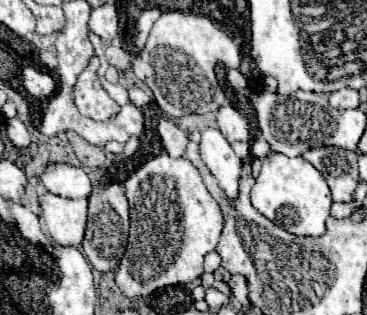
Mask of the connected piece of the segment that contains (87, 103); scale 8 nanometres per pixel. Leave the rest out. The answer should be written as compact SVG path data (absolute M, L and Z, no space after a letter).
M92 57L88 67L80 73L76 87L74 87L74 105L84 117L90 117L94 121L106 121L114 117L120 107L118 103L104 91L102 81L98 77L100 59Z

